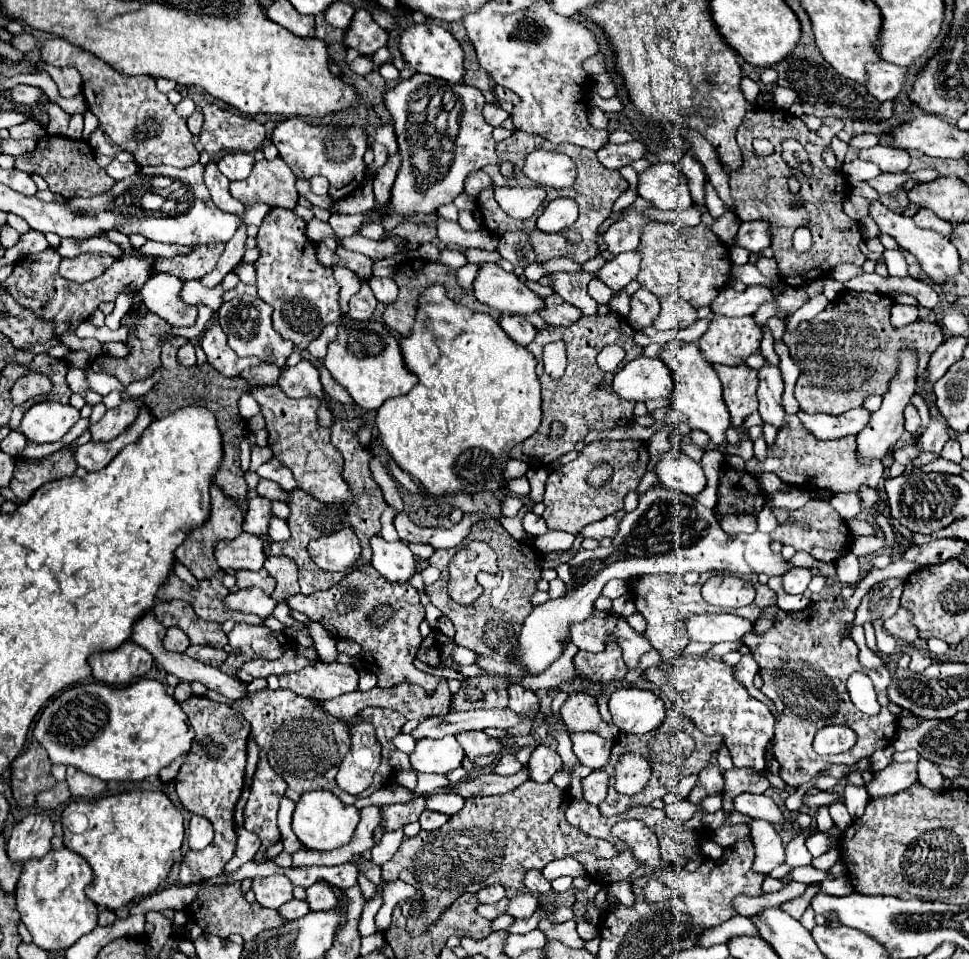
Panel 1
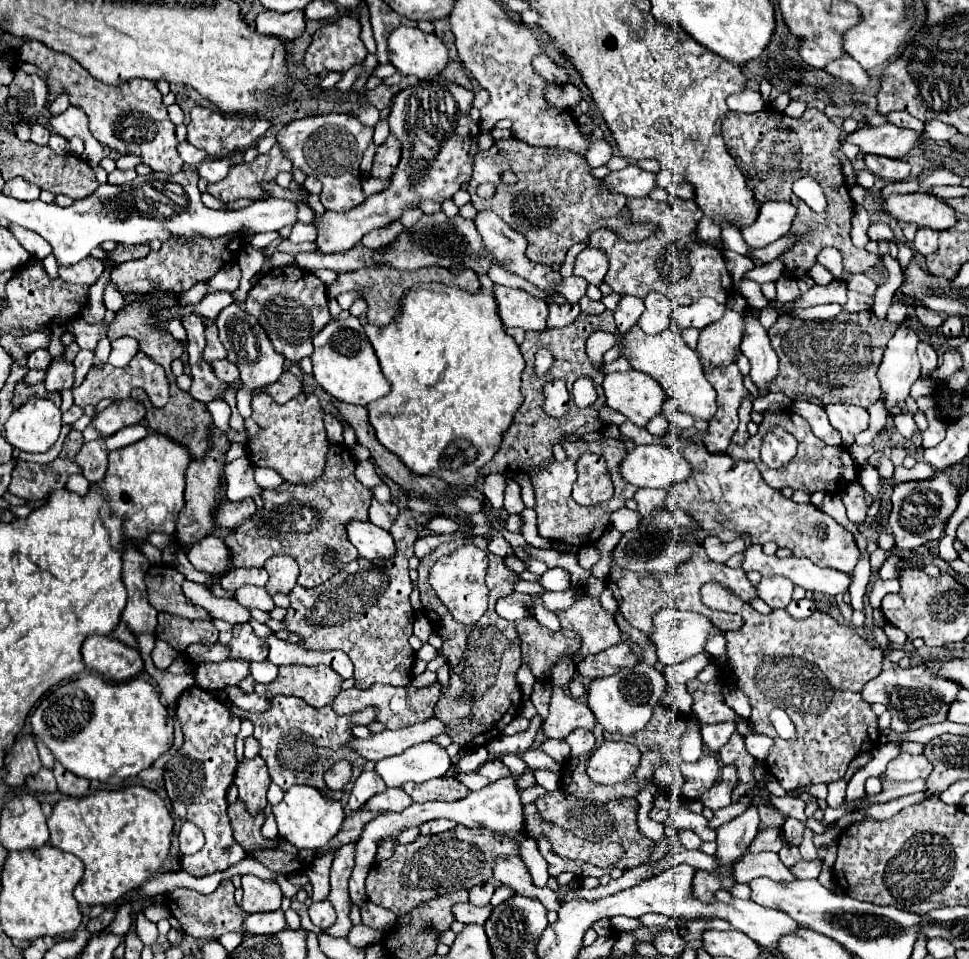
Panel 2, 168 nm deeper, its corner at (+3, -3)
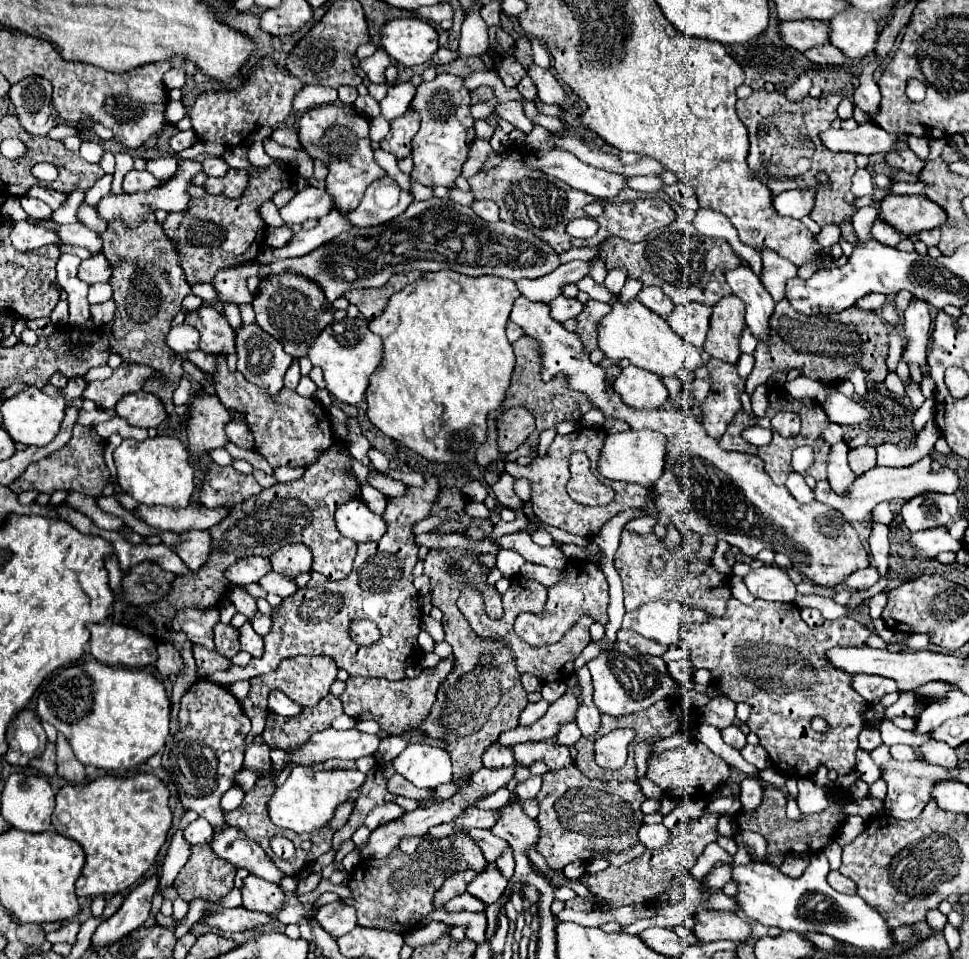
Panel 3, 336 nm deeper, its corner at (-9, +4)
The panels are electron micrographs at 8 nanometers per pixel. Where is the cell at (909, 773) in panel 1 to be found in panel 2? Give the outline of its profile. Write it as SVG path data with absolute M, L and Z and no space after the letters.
M902 752L894 760L890 760L886 776L892 780L918 780L918 778L928 778L932 772L930 760L924 756L912 756Z

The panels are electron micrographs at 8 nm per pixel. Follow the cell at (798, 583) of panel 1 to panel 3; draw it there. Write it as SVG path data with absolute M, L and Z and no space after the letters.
M760 565L744 577L744 583L748 591L758 599L792 603L796 597L794 581L778 565Z

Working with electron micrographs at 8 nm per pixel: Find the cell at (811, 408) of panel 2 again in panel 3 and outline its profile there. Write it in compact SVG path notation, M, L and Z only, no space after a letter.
M830 423L830 425L826 427L826 431L822 431L822 437L824 437L830 445L840 443L840 441L842 441L842 435L844 435L844 429L842 429L842 425L838 425L838 423Z

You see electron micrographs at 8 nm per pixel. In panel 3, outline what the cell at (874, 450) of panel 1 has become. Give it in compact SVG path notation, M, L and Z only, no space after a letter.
M912 299L910 307L904 311L904 337L906 337L906 349L904 349L904 363L916 365L922 375L930 373L928 367L928 345L930 345L930 313L926 301Z

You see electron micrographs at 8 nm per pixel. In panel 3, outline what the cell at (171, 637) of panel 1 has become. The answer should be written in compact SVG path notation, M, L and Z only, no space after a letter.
M158 643L158 663L156 663L156 667L166 677L178 675L184 669L180 651L172 643Z

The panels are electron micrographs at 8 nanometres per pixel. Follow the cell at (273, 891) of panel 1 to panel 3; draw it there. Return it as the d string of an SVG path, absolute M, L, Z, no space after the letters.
M248 875L242 885L242 905L250 911L264 911L278 915L284 907L284 891L280 885L264 881L256 875Z

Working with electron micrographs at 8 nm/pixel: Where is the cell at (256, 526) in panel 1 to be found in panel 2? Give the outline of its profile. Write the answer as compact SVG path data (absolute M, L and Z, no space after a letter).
M246 498L246 500L240 500L240 502L220 502L218 508L214 510L214 516L216 516L216 524L220 528L234 528L238 524L242 524L244 520L250 520L250 516L256 512L256 506L254 506L254 500L252 498Z

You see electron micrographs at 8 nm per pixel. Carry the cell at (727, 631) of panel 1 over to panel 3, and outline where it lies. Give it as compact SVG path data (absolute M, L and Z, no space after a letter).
M656 601L650 605L642 605L642 609L638 611L626 613L622 627L670 647L680 643L680 631L688 619L690 617L684 611L682 603Z

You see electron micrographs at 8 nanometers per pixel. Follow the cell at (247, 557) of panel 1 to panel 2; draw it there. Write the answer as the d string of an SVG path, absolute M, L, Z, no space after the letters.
M206 536L192 544L188 550L188 560L192 566L206 574L224 574L230 568L230 550L216 536Z

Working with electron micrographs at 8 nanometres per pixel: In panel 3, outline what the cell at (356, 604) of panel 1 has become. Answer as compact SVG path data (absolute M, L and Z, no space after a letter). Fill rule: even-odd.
M426 475L426 487L408 487L408 495L404 497L394 497L386 505L384 511L384 521L388 523L388 531L382 537L382 541L372 541L372 543L360 543L358 555L354 559L354 569L350 571L348 577L340 581L330 581L322 577L320 573L312 571L312 579L304 589L298 589L294 595L286 597L278 609L274 609L272 615L272 629L264 637L264 655L262 659L252 659L246 667L232 665L228 671L220 673L220 677L208 677L218 685L234 685L240 679L252 679L254 675L270 673L278 667L278 663L284 657L296 657L296 655L330 655L340 669L346 669L354 677L384 677L390 681L400 681L406 677L406 669L416 665L420 659L420 647L418 647L418 633L420 633L420 623L422 623L422 611L418 607L418 591L414 589L414 577L412 569L418 563L418 551L420 545L414 539L412 527L426 519L434 507L434 501L438 497L438 479L434 475ZM354 619L368 619L378 625L380 629L380 641L376 641L370 647L358 645L350 637L350 623Z

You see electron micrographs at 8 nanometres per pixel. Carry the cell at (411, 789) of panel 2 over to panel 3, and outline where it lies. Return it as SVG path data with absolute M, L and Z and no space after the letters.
M400 773L392 775L390 781L388 781L388 791L392 795L404 795L404 797L410 797L410 799L426 799L434 793L434 789L418 789L414 787L406 777L402 777Z

